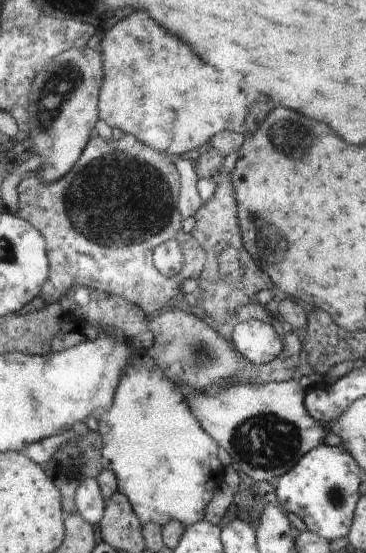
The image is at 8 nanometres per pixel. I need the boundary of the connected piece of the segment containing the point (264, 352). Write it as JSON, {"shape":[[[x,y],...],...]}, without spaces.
{"shape":[[[258,319],[234,323],[231,340],[240,354],[254,365],[270,363],[284,349],[284,342],[275,334],[273,326]]]}

